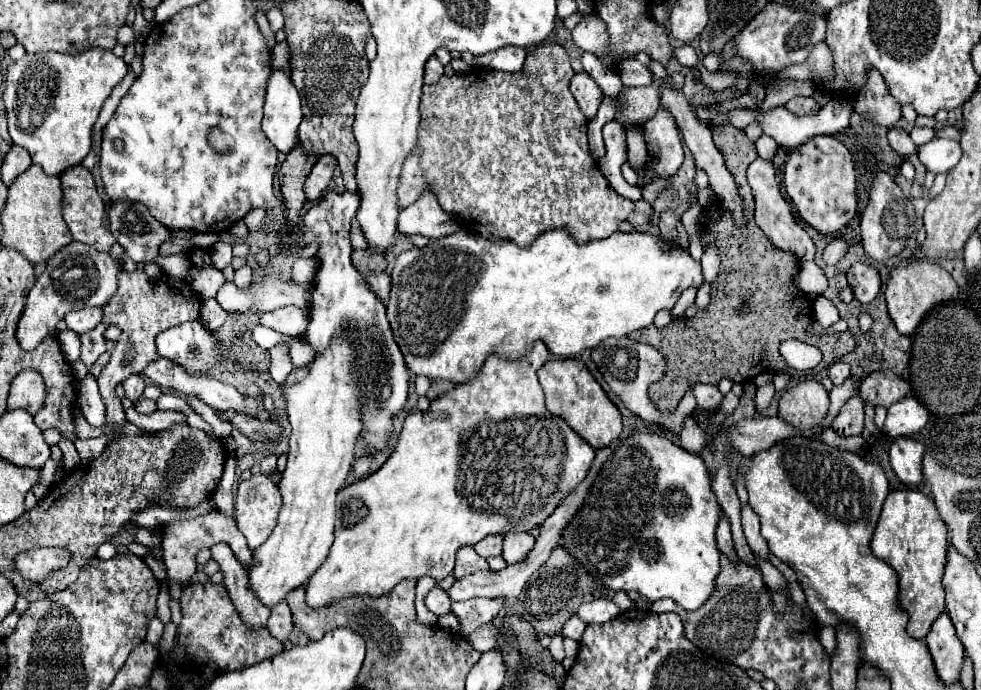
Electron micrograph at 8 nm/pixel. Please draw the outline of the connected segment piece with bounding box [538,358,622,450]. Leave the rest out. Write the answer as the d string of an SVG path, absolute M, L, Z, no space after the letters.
M548 360L548 364L540 368L538 378L546 396L546 408L568 422L568 426L576 430L594 450L608 448L618 442L622 432L622 416L582 360Z

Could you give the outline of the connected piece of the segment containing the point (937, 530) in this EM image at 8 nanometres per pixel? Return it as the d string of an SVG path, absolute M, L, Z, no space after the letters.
M894 490L888 494L884 508L882 508L882 516L874 530L872 552L876 558L882 558L886 564L890 564L900 578L900 596L898 598L910 616L906 630L912 638L918 638L918 640L926 638L932 622L944 612L944 586L940 586L940 578L944 574L948 546L950 546L948 528L944 526L944 520L940 518L940 514L934 506L934 500L930 496L926 496L920 490Z

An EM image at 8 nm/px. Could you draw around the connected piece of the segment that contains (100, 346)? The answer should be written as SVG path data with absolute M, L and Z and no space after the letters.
M102 322L102 324L96 326L94 330L90 330L90 332L86 332L86 334L80 336L80 342L82 342L80 360L82 360L88 368L98 360L98 356L100 356L102 352L106 352L106 338L104 338L106 328L108 328L108 324Z

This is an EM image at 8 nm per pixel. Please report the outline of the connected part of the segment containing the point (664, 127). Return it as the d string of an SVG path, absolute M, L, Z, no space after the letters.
M658 110L654 118L644 124L644 138L652 158L654 178L672 178L684 162L682 140L670 112Z

